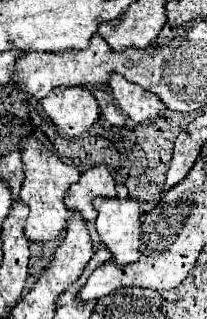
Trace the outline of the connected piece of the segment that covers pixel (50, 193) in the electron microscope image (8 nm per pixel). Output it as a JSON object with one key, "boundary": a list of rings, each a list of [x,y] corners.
{"boundary":[[[28,136],[22,142],[22,162],[24,162],[24,182],[20,190],[20,200],[30,206],[30,216],[26,222],[26,236],[32,242],[48,242],[54,240],[60,230],[66,226],[66,208],[64,208],[64,194],[70,184],[78,182],[80,172],[74,166],[60,162],[54,152],[50,152],[40,140]]]}

